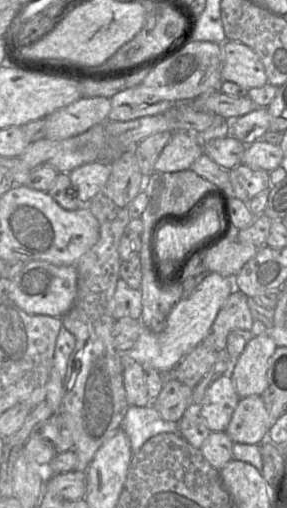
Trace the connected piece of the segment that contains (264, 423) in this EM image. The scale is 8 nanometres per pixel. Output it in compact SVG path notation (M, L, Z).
M260 395L240 398L226 433L234 443L261 444L266 440L271 419Z

